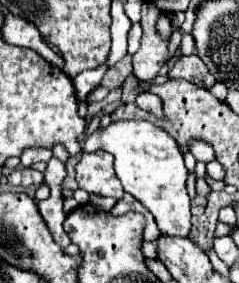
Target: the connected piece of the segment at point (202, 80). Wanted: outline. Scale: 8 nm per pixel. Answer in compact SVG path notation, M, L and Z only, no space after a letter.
M181 55L175 65L169 69L169 79L187 79L205 89L215 85L213 75L207 71L205 63L197 55Z

